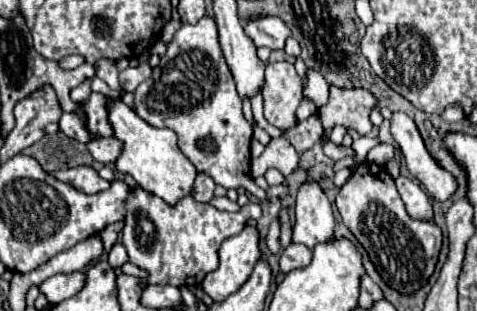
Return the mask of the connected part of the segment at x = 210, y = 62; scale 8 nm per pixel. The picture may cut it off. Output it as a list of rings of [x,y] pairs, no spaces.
[[[211,17],[195,25],[185,23],[175,33],[151,79],[137,87],[135,113],[153,127],[169,127],[175,131],[181,153],[199,173],[209,175],[217,185],[225,189],[243,187],[260,201],[266,199],[265,191],[249,175],[249,143],[253,131],[243,115],[243,103],[237,87],[233,87],[233,73],[219,49],[217,25]]]

